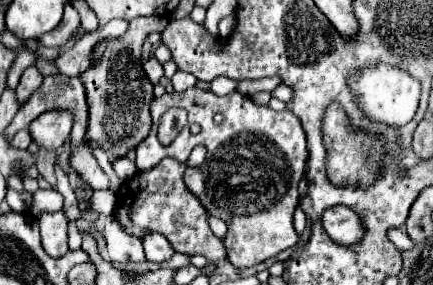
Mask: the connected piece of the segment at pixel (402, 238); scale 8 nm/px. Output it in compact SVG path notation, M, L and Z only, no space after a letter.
M389 229L389 239L397 245L397 249L411 249L413 247L413 241L405 235L405 231L401 229Z

